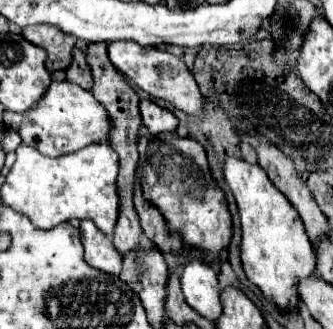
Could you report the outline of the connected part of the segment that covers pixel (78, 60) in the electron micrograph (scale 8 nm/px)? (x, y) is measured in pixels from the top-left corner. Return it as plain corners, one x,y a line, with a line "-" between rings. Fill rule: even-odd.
73,48
73,62
67,68
67,80
79,84
85,90
91,90
93,86
93,78
91,78
91,70
85,58
85,52
81,48

